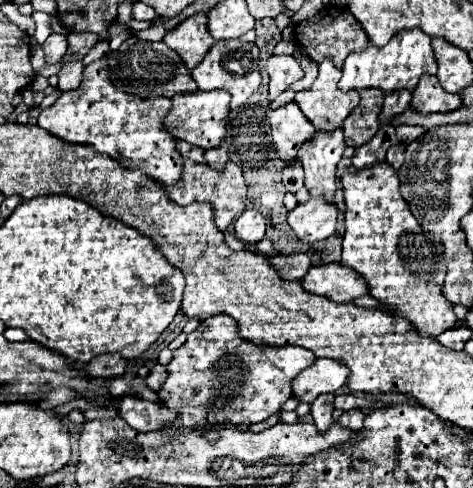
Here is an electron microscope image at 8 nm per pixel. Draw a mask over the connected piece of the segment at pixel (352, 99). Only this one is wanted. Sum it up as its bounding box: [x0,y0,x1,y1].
[294,60,358,130]

